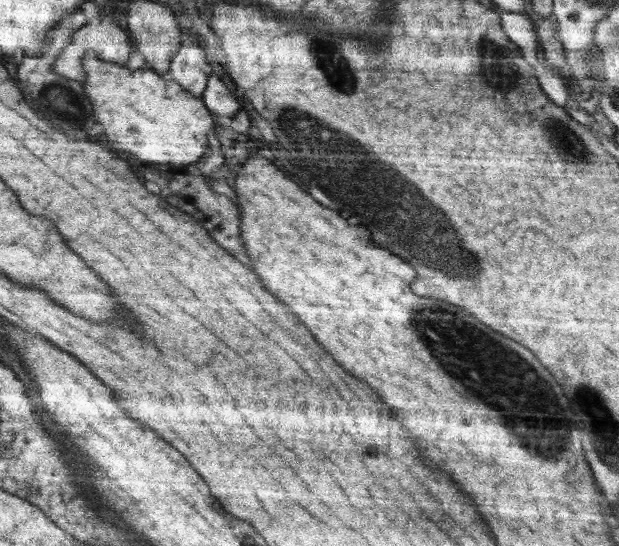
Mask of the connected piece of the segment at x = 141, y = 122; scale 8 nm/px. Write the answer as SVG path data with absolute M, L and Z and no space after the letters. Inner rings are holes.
M88 50L83 57L85 81L82 82L85 94L94 107L94 117L102 123L104 133L114 143L114 147L124 149L147 164L188 166L196 163L209 144L214 141L216 115L211 114L199 97L190 94L174 80L166 80L152 69L132 71L123 64L102 61L95 51Z

